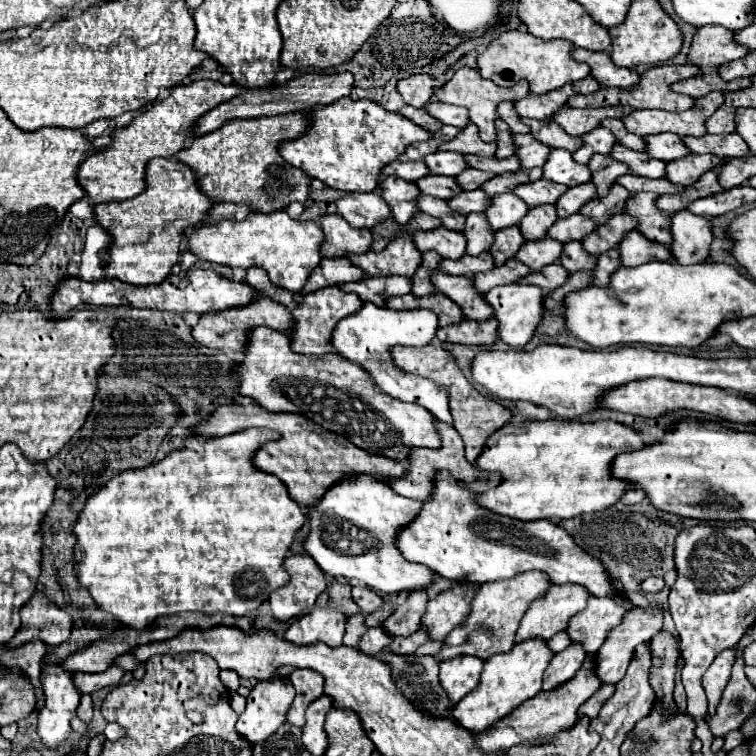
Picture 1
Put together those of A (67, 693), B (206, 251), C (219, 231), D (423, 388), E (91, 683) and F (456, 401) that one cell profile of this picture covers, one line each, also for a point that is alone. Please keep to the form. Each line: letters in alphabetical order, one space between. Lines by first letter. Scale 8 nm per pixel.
A
B C
D
E
F

